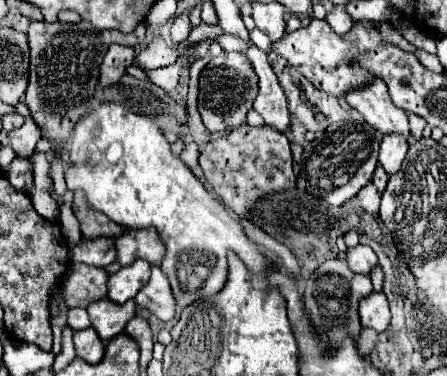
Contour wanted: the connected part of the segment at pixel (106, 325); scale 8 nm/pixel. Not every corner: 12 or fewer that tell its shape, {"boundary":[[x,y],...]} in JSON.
{"boundary":[[92,302],[86,310],[92,328],[108,344],[136,312],[136,302]]}

